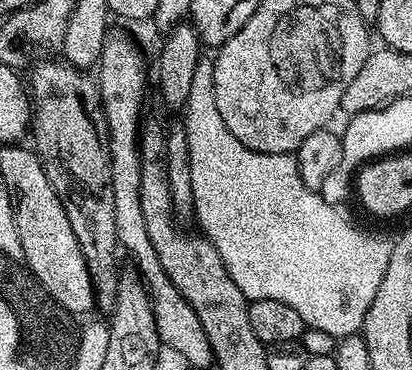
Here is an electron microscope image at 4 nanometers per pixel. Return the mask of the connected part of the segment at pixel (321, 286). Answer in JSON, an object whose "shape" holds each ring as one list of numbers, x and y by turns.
{"shape":[[202,58,200,63,195,65,195,78,191,81,191,93,187,97,183,108,183,122,187,133,187,153,191,161,191,193,193,194,193,215,201,222,200,230,205,238,212,241,219,257,223,257,223,265,227,265,227,273,231,273,231,281,243,289,245,298,252,301,255,299,274,299,283,301,283,305,291,305,291,309,299,312,303,317,306,328,323,330,326,333,340,337,342,335,355,335,362,330,367,313,371,309,371,301,375,301,375,293,379,293,379,285,383,281,383,273,387,273,389,258,393,252,393,243,385,240,381,235,368,235,360,231,353,223,348,223,340,215,334,204,324,200,321,194,313,191,299,177,296,158,292,154,283,153,259,153,255,149,247,149,235,133,223,125,223,117,219,117,219,105,215,105,215,93,213,92,213,59]]}

